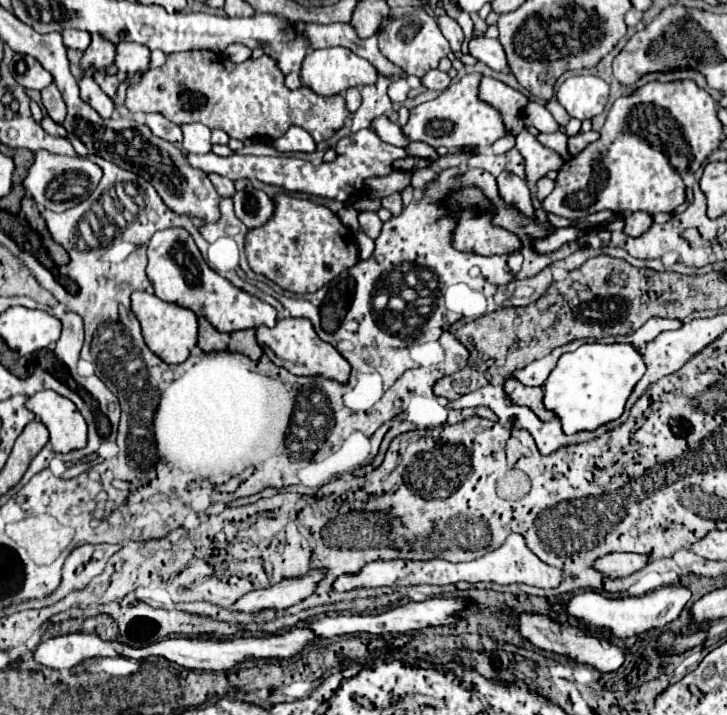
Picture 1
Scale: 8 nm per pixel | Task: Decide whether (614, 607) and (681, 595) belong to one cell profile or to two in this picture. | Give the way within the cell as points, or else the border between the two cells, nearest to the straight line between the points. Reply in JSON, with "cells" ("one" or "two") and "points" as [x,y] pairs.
{"cells":"one","points":[[647,610]]}

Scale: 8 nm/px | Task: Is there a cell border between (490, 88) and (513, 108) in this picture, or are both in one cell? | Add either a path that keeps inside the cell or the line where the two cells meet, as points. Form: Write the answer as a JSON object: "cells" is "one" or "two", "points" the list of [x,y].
{"cells":"one","points":[[503,95]]}

